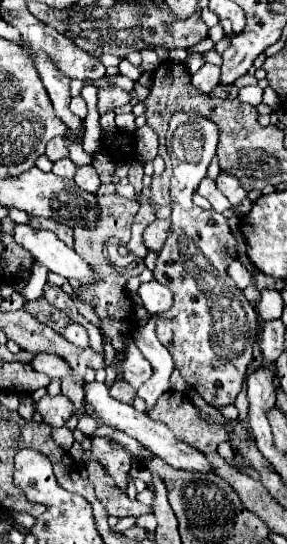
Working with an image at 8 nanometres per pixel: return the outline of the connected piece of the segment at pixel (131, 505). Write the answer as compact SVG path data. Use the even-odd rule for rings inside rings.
M88 462L88 480L92 482L98 500L104 502L104 506L108 508L110 516L116 518L124 518L124 516L142 516L142 514L150 514L152 508L144 506L138 500L130 500L126 496L126 492L122 492L114 480L106 474L104 466L100 462Z

